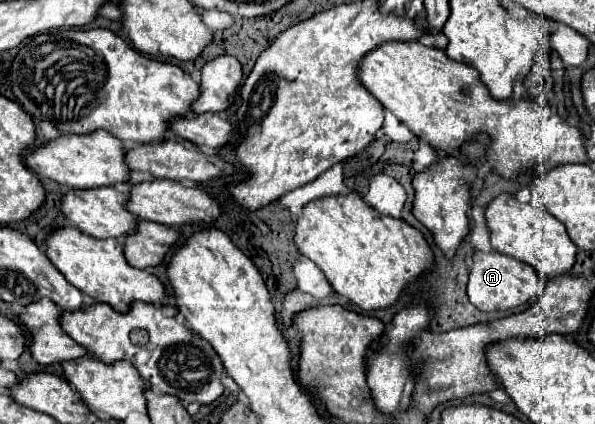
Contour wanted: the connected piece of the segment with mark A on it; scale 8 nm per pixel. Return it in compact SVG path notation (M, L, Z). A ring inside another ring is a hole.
M474 252L474 266L470 270L468 282L468 298L470 302L482 312L496 312L496 310L510 310L516 306L526 304L528 300L540 296L544 290L544 280L524 262L512 260L500 252Z

